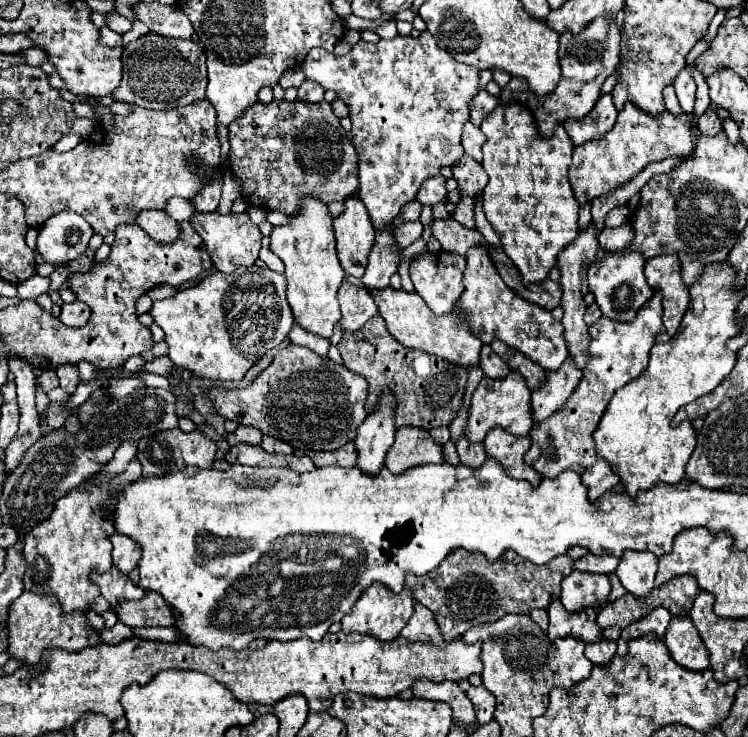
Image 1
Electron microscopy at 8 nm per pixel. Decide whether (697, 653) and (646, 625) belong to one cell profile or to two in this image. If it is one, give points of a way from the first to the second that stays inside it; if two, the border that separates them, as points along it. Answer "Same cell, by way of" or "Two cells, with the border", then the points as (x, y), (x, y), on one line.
Two cells, with the border (664, 638), (665, 631), (669, 626), (672, 616)

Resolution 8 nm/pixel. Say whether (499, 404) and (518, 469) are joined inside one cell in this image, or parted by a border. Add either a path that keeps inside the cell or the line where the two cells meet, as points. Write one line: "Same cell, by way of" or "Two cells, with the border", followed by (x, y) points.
Two cells, with the border (484, 442), (487, 433), (489, 433), (489, 431), (491, 431), (493, 427), (498, 426), (502, 427), (505, 431), (511, 433), (511, 435), (529, 436)

